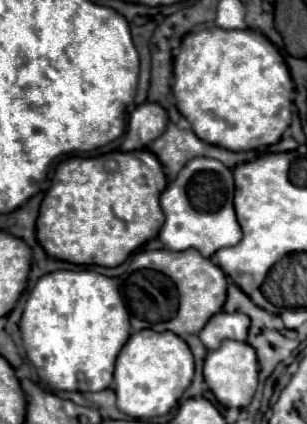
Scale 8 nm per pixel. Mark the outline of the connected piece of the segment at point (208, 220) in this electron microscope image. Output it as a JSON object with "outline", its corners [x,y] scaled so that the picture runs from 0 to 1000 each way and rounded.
{"outline":[[[678,370],[625,375],[521,460],[521,483],[541,521],[521,540],[515,564],[554,592],[599,592],[612,583],[632,583],[664,606],[691,606],[723,583],[769,578],[788,559],[788,540],[756,493],[756,465],[756,403],[730,384]]]}

